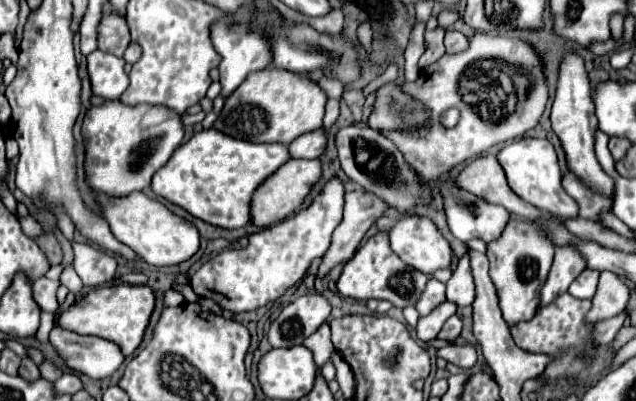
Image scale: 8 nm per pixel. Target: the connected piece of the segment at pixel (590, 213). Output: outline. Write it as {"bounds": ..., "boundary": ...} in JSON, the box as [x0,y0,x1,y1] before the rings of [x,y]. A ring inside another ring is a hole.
{"bounds":[563,171,613,223],"boundary":[[[571,171],[563,175],[563,187],[579,203],[583,219],[591,219],[591,221],[599,223],[599,215],[613,207],[611,197],[603,197],[601,193],[589,189],[589,185],[583,185],[581,179],[575,177],[575,173],[571,173]]]}

